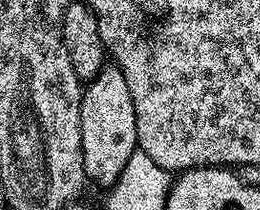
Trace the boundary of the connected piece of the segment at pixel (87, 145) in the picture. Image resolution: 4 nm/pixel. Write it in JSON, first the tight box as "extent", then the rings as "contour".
{"extent":[80,64,138,188],"contour":[[[117,64],[103,66],[95,78],[85,83],[80,104],[80,144],[87,179],[103,188],[112,187],[120,180],[120,172],[124,172],[132,152],[138,149],[136,112],[132,108],[132,96],[128,96],[124,72]]]}

